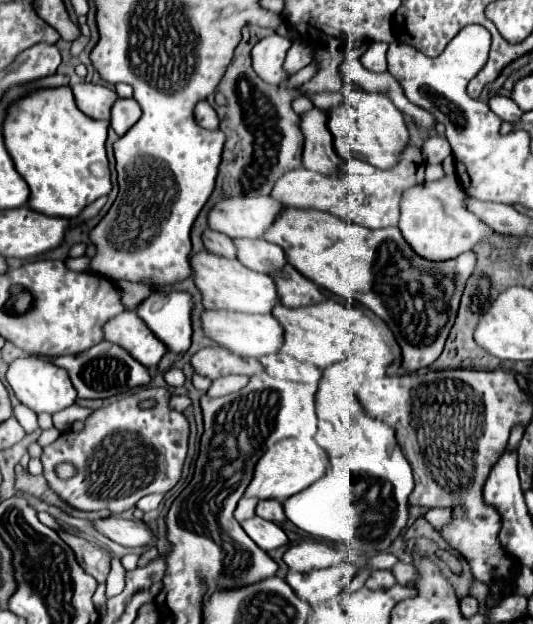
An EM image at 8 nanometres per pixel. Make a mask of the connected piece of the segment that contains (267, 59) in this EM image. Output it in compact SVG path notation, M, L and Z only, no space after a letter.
M271 34L255 44L255 48L251 50L253 70L259 74L261 80L279 86L287 78L287 74L283 72L283 60L291 44L291 38L279 34Z

